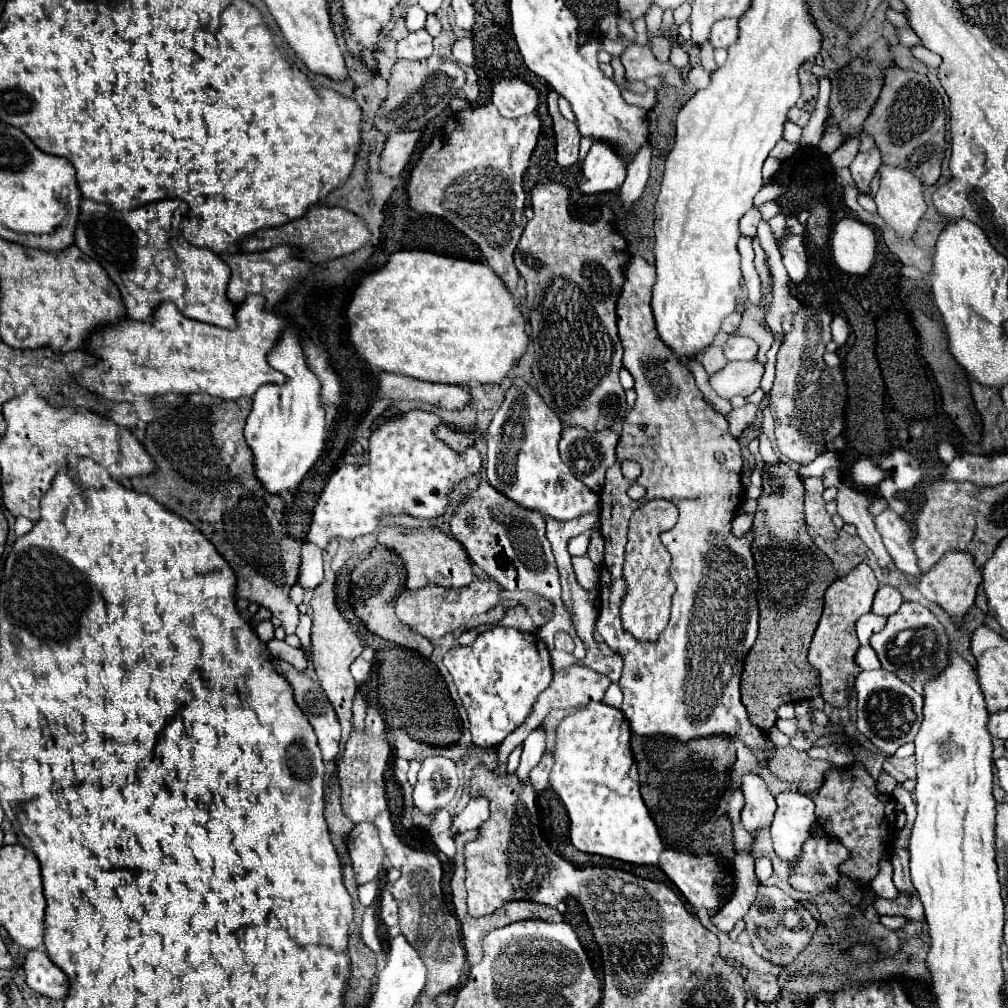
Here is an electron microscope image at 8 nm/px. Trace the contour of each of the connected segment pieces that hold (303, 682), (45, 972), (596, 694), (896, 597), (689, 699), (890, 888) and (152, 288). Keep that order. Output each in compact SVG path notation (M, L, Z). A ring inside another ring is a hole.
M280 661L282 675L294 689L294 701L308 717L310 725L316 731L318 745L322 749L322 757L326 763L334 761L340 753L338 741L340 741L340 723L336 719L336 713L332 705L328 703L328 697L320 689L318 683L310 681L304 673L298 673L290 663Z
M30 949L24 955L22 969L26 985L50 999L64 999L68 993L68 977L58 969L42 949Z
M574 663L574 665L570 665L570 667L564 667L564 669L556 671L550 687L548 687L546 691L542 691L540 697L538 697L538 701L534 703L534 709L532 709L530 717L528 717L512 735L508 735L508 737L504 739L504 743L498 747L498 765L502 767L502 765L508 763L508 755L510 755L518 745L522 745L522 741L528 737L528 731L532 731L532 727L538 727L550 709L556 709L556 707L572 709L572 707L578 707L578 705L584 707L584 705L588 705L588 703L592 703L592 701L602 701L606 689L608 689L608 677L592 671L590 667L586 667L586 665L582 665L582 663Z
M880 587L876 591L876 597L874 597L872 613L888 617L888 615L892 615L892 613L898 611L898 607L902 605L902 601L904 599L902 599L902 595L900 595L898 589L894 589L894 587Z
M632 257L626 265L626 281L622 295L616 305L618 315L618 335L624 347L624 367L634 377L634 389L638 393L632 411L626 415L620 441L616 447L616 463L606 471L606 485L600 491L602 511L600 511L600 533L606 541L604 545L604 563L600 567L600 615L596 621L596 631L604 637L608 647L622 657L624 669L618 681L624 701L620 711L630 721L630 729L634 735L668 735L680 743L688 743L690 739L702 739L712 735L728 735L730 739L740 739L758 759L758 765L768 767L774 759L774 749L770 749L768 737L750 723L746 715L746 707L740 699L740 677L744 669L744 659L752 649L758 635L758 603L756 603L756 569L752 557L752 541L754 531L746 531L742 537L732 533L734 513L744 503L744 487L740 483L742 457L738 439L732 437L728 419L716 413L704 399L700 389L694 383L694 375L674 357L674 353L658 339L658 331L654 325L650 295L652 285L656 281L656 269L642 257ZM632 459L642 467L642 475L636 483L648 489L644 501L652 499L668 499L678 511L678 523L660 533L662 545L672 555L670 575L676 583L676 593L672 597L672 613L668 627L660 633L654 643L634 641L630 633L622 629L620 623L620 599L626 593L626 583L622 579L622 565L626 541L628 541L628 521L640 501L632 501L628 497L630 481L622 477L620 461Z
M884 859L884 861L882 861L880 873L874 877L874 881L872 881L870 885L872 885L872 889L874 889L874 893L876 893L878 897L886 897L886 899L898 897L898 889L896 889L894 883L892 883L892 867L890 867L890 859Z
M164 199L156 203L148 203L128 215L122 215L114 207L94 201L82 201L80 207L80 221L76 227L76 247L84 251L88 257L98 261L110 279L118 285L124 305L128 309L128 319L150 323L154 311L160 303L172 301L182 315L204 321L210 325L218 325L224 329L236 329L236 305L228 299L228 281L230 281L230 267L210 249L198 249L188 243L180 231L184 223L184 215L188 215L188 203L182 199Z

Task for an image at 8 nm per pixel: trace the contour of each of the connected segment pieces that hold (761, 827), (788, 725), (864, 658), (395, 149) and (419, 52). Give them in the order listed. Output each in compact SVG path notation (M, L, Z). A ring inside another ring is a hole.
M744 775L742 781L742 793L746 799L746 807L742 809L742 825L750 833L768 831L776 813L776 799L770 795L762 777Z
M778 719L776 721L778 731L782 731L786 737L794 737L798 733L798 721L796 719Z
M860 647L856 653L856 663L860 663L860 669L878 669L880 661L872 647Z
M422 129L390 135L384 145L382 159L380 159L382 173L386 173L390 177L398 177L404 171L404 167L408 165L412 153L420 141L420 135L422 135Z
M426 29L410 33L406 39L398 41L400 59L426 59L432 55L432 35Z

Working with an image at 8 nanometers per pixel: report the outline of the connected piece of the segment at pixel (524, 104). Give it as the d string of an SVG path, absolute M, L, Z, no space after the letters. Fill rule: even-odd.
M514 77L514 79L502 79L494 85L492 91L492 103L498 107L502 117L516 119L522 115L530 115L538 105L540 93L534 85Z

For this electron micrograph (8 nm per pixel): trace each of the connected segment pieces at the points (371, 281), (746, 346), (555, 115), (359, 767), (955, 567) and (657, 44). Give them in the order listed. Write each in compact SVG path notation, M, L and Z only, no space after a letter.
M396 251L388 263L368 275L354 291L348 307L350 341L354 349L382 371L432 383L500 383L530 345L526 317L514 303L504 281L486 265L430 251Z
M728 335L726 343L724 343L724 355L734 361L734 359L754 359L758 353L758 345L754 339L746 337L746 335Z
M548 93L548 111L554 123L556 133L556 161L562 167L574 165L578 161L578 147L580 147L580 131L576 131L576 125L568 121L558 109L558 93Z
M352 733L346 747L344 755L340 759L338 767L338 777L340 777L340 787L342 787L342 811L352 823L372 823L374 817L388 807L386 803L386 781L384 781L384 771L390 759L390 745L382 739L368 737L366 733Z
M946 551L940 557L940 561L920 579L918 589L928 601L934 601L946 613L950 613L952 617L956 617L960 621L964 617L964 613L974 605L976 589L980 583L982 583L982 573L976 567L972 555L968 555L966 551Z
M654 37L652 39L652 51L658 55L658 59L668 61L668 57L670 57L670 43L664 37Z

